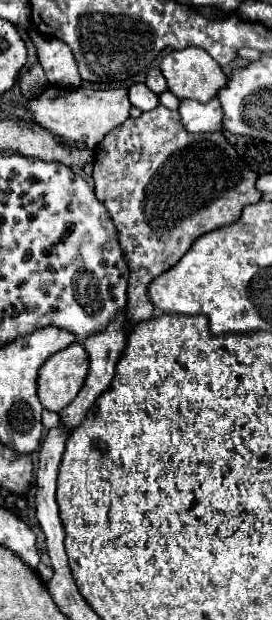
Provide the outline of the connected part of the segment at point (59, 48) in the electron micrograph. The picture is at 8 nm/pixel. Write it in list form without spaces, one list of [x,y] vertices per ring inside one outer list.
[[[35,30],[29,32],[29,36],[37,48],[37,58],[45,70],[47,80],[55,86],[77,88],[81,84],[81,76],[77,72],[77,62],[71,48],[63,40],[43,36]]]

